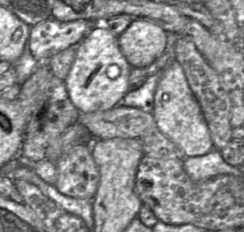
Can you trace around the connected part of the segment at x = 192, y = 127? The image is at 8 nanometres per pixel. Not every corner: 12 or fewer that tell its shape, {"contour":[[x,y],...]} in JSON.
{"contour":[[177,60],[161,72],[152,115],[186,157],[214,149]]}

